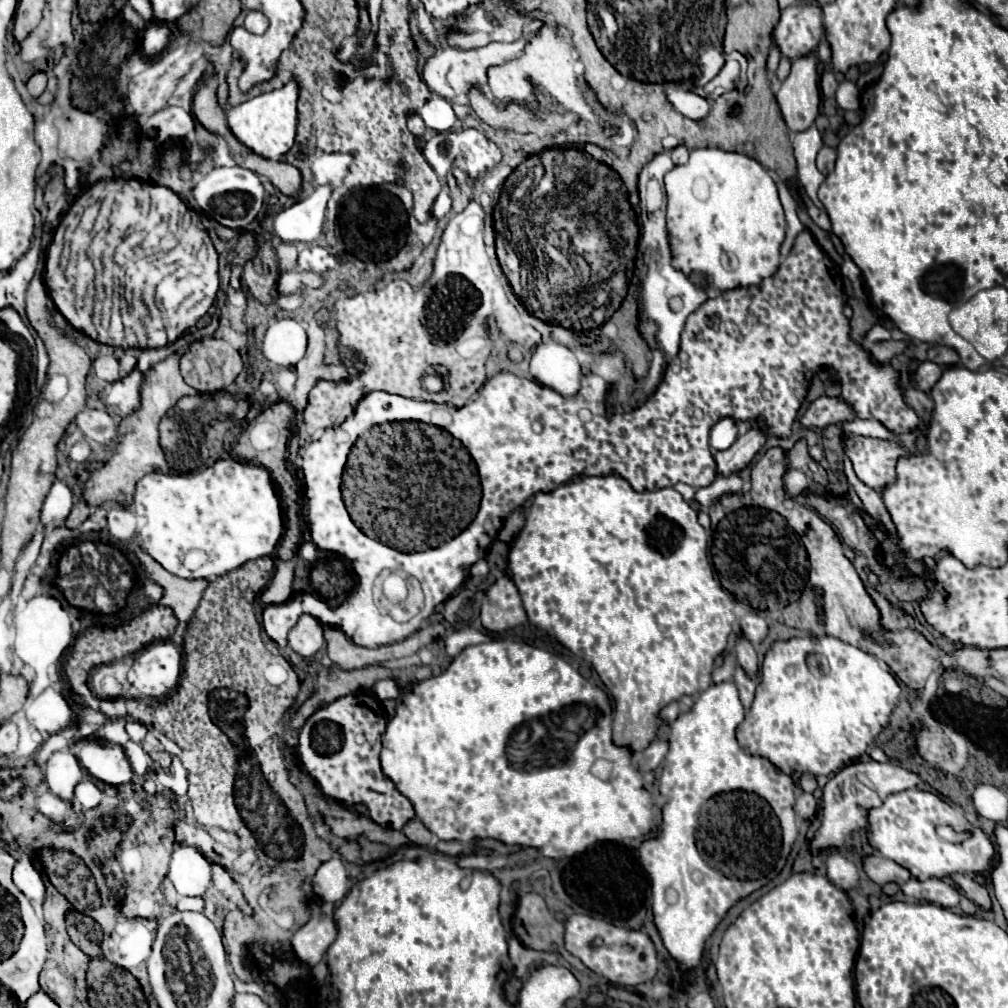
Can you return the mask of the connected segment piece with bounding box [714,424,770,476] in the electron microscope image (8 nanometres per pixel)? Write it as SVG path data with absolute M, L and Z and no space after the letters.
M754 424L744 436L740 436L732 444L732 448L714 454L718 474L730 476L730 474L736 474L738 470L746 468L752 462L752 458L760 452L760 448L766 444L768 438L770 438L770 434L766 434L760 426Z

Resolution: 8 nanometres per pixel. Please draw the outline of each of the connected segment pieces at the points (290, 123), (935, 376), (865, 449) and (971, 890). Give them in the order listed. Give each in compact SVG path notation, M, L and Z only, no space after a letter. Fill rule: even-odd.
M288 82L280 90L258 94L256 98L250 98L234 108L226 110L230 132L252 152L270 158L280 160L292 146L296 138L296 100L298 100L298 86L296 82Z
M922 362L916 370L916 384L920 390L930 392L932 386L940 380L940 376L942 376L942 366L934 362Z
M854 434L844 436L844 456L852 462L856 476L874 490L894 482L896 460L904 454L906 450L898 442Z
M956 872L956 874L952 876L952 880L954 880L970 898L974 898L978 906L982 906L982 908L992 908L988 890L974 880L974 874L960 874L960 872Z

